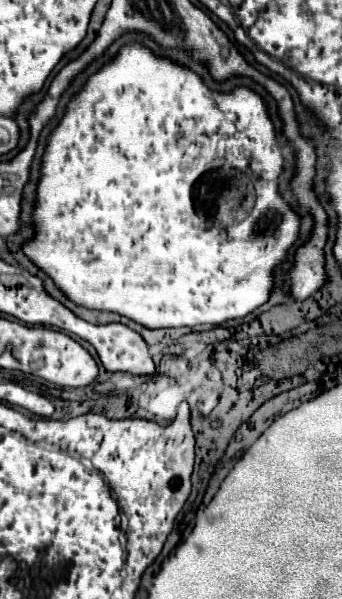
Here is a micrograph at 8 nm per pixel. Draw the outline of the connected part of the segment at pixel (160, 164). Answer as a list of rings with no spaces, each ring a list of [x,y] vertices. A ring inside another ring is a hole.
[[[126,44],[120,50],[120,54],[112,62],[102,66],[100,72],[90,76],[84,90],[76,98],[70,100],[60,126],[48,138],[48,146],[44,152],[44,164],[42,164],[42,180],[38,184],[38,202],[36,202],[36,210],[34,210],[36,238],[24,246],[24,252],[56,282],[56,286],[72,302],[76,302],[80,306],[118,312],[146,328],[166,328],[166,326],[194,328],[200,324],[218,326],[226,320],[244,318],[248,312],[256,310],[258,306],[262,306],[268,300],[272,284],[274,284],[274,278],[272,278],[274,270],[282,266],[282,262],[288,258],[288,248],[298,238],[300,218],[296,212],[290,210],[286,200],[276,192],[276,178],[282,172],[284,160],[276,146],[276,134],[274,134],[274,126],[270,122],[266,104],[260,100],[260,96],[256,92],[252,92],[250,88],[242,88],[242,86],[238,86],[230,94],[208,90],[194,72],[190,72],[178,64],[172,66],[168,62],[170,60],[166,60],[166,58],[158,58],[158,56],[150,54],[140,44]],[[232,169],[238,170],[238,176],[232,178],[232,192],[234,194],[252,194],[250,202],[254,200],[254,204],[250,204],[250,208],[244,206],[246,198],[238,198],[238,208],[232,208],[228,204],[222,206],[222,192],[226,192],[226,176],[232,176]]]

